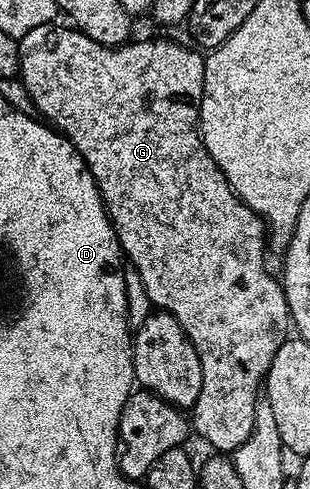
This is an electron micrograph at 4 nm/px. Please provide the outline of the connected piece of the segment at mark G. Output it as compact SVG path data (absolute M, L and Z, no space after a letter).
M55 22L38 25L38 29L30 29L18 42L20 44L20 73L18 78L24 82L32 98L32 106L51 126L63 133L78 149L78 153L86 161L94 181L98 185L104 208L120 242L121 252L131 266L142 277L142 285L146 285L146 293L150 297L153 308L168 311L176 318L178 325L190 337L194 349L198 353L198 361L202 361L202 393L198 393L198 401L190 409L190 427L212 446L216 453L232 453L250 437L254 429L256 405L261 402L264 379L270 369L270 361L274 361L274 353L290 335L290 316L288 302L279 278L272 279L268 272L268 263L264 260L266 252L266 224L256 212L247 207L234 193L234 189L226 181L222 169L210 157L206 145L200 139L200 102L204 92L205 56L199 50L191 51L180 43L171 43L168 39L140 39L129 41L119 47L107 47L82 32L75 26L56 27Z

